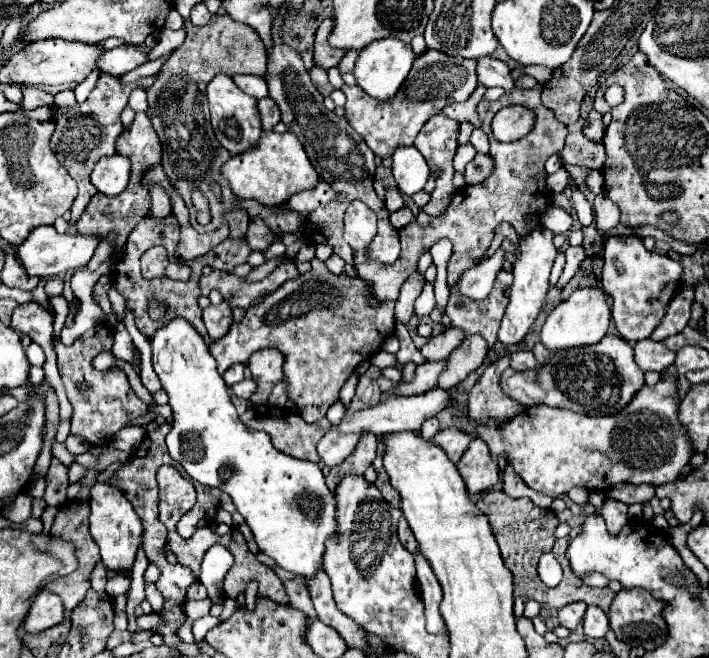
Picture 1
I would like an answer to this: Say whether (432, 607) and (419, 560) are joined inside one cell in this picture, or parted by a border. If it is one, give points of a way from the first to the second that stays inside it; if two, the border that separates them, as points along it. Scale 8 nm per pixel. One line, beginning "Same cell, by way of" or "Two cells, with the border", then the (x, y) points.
Same cell, by way of (425, 584)

